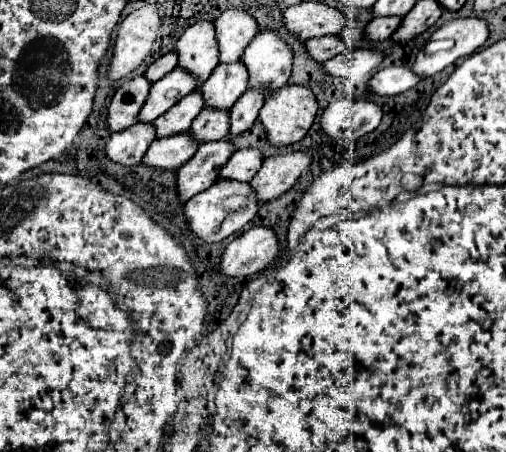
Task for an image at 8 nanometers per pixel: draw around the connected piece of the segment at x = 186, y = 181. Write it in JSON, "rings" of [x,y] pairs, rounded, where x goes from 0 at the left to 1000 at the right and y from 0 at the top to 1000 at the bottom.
{"rings":[[[449,310],[405,314],[401,323],[393,323],[385,345],[350,376],[354,447],[366,451],[385,429],[409,420],[409,412],[417,412],[429,398],[433,367],[449,358],[457,336],[460,336],[460,314]]]}

